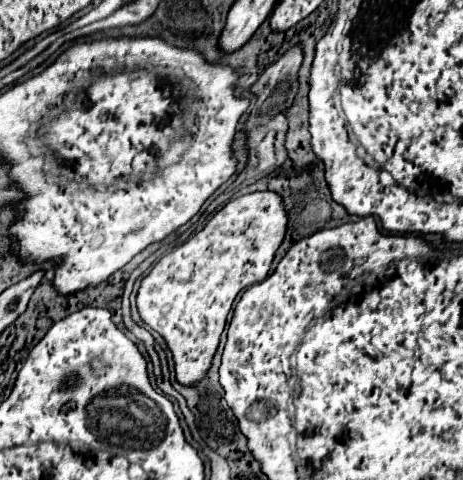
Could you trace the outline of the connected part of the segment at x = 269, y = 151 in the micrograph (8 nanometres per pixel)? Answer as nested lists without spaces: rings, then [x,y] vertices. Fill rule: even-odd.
[[[294,46],[290,48],[282,58],[278,58],[272,66],[268,66],[258,80],[252,84],[250,94],[256,96],[256,102],[252,104],[252,112],[248,120],[244,122],[242,132],[246,134],[246,156],[248,156],[248,168],[256,166],[258,172],[262,172],[260,166],[266,166],[266,174],[276,170],[284,160],[286,160],[286,150],[284,150],[284,134],[286,134],[286,118],[284,110],[292,104],[298,84],[296,84],[296,74],[302,64],[302,48]],[[262,162],[262,164],[260,164]]]

